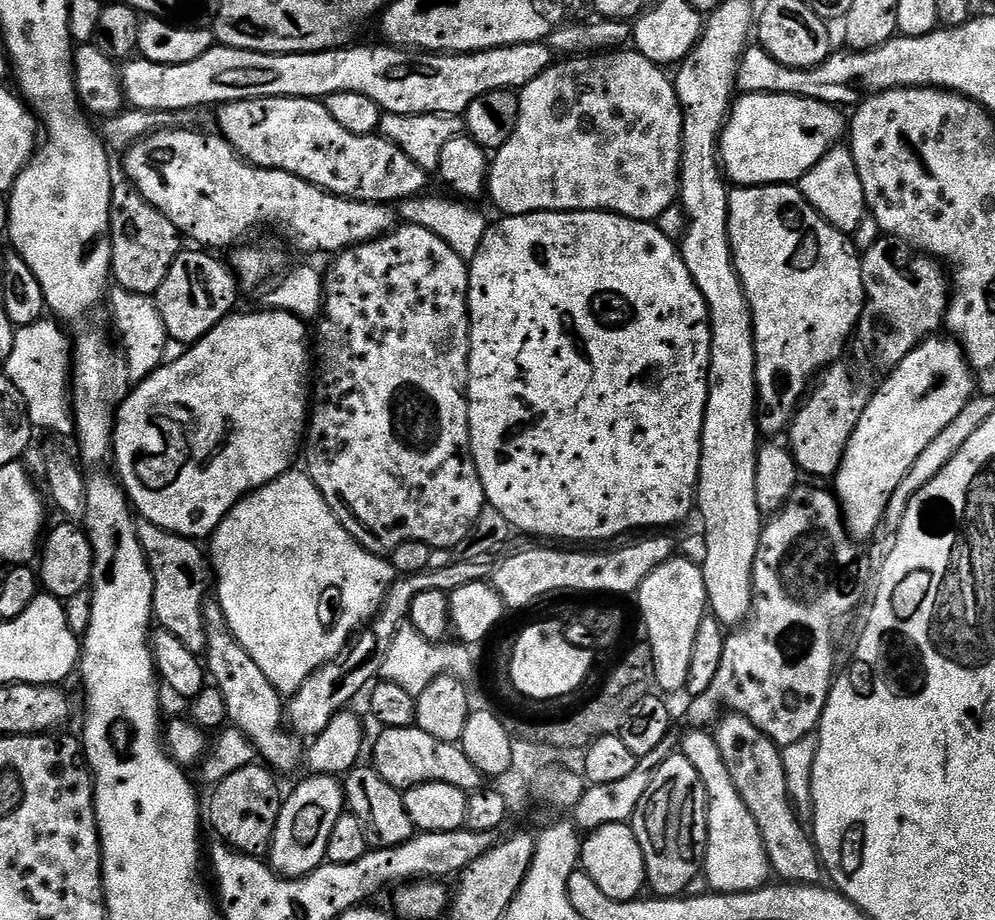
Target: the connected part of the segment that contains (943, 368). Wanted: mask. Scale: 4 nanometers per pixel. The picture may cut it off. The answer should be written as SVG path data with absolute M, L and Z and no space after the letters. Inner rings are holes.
M940 338L923 340L885 375L888 377L885 378L884 385L881 388L879 385L873 391L870 402L854 426L854 434L834 477L834 495L840 501L844 527L853 541L868 540L876 531L881 531L890 498L894 490L898 490L902 478L910 474L910 466L918 462L918 454L930 446L935 435L962 411L962 406L966 406L966 402L974 395L972 366L967 362L963 351L951 339L936 339Z

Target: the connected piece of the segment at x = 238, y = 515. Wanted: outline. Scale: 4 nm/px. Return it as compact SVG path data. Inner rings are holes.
M286 471L274 482L270 482L266 486L248 493L243 500L239 500L224 515L223 522L218 525L216 531L210 537L210 543L212 543L210 568L211 571L212 568L216 571L214 598L222 606L222 614L226 614L226 622L230 626L234 639L242 646L242 650L246 650L246 654L250 654L250 658L254 658L258 670L262 670L262 674L266 674L266 678L272 683L274 690L279 692L281 697L284 698L290 698L294 695L302 686L302 682L306 682L306 678L310 678L310 674L314 674L314 670L318 670L322 665L329 664L331 660L337 659L342 650L349 647L349 641L353 639L354 633L363 629L371 621L372 617L379 612L380 603L384 600L384 596L388 593L388 588L394 579L391 563L385 557L376 556L373 552L367 552L347 532L342 526L342 522L338 522L334 510L330 510L326 498L322 498L318 486L314 486L314 482L308 477L307 471L296 471Z

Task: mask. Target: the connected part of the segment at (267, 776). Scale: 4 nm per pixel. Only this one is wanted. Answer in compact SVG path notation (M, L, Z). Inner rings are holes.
M253 762L242 766L242 770L234 770L230 778L222 778L222 782L211 789L212 801L206 804L206 820L212 823L213 830L220 835L217 837L228 847L254 857L271 848L282 803L282 791L275 779L271 768Z

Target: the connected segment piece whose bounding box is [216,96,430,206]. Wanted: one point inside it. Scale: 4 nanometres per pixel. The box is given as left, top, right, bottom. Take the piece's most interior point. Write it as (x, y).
(295, 135)

